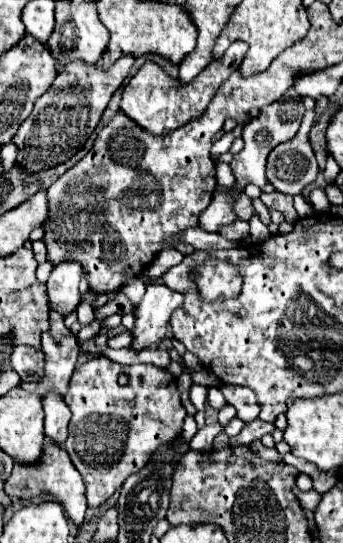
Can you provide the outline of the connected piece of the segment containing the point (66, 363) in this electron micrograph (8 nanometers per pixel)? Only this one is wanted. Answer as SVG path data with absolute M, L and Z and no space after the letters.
M56 310L50 312L50 330L42 334L42 352L46 354L44 380L40 382L40 394L52 390L66 394L70 376L78 360L78 340L70 328L64 326L64 316Z

